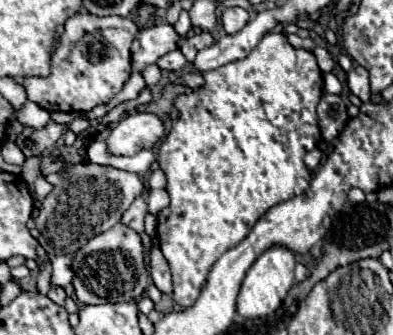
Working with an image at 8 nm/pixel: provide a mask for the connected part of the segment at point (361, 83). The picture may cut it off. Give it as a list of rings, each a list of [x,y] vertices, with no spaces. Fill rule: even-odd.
[[[355,65],[349,73],[347,73],[347,85],[351,89],[353,95],[357,95],[361,101],[369,101],[371,99],[371,87],[369,87],[369,73],[365,67]]]

